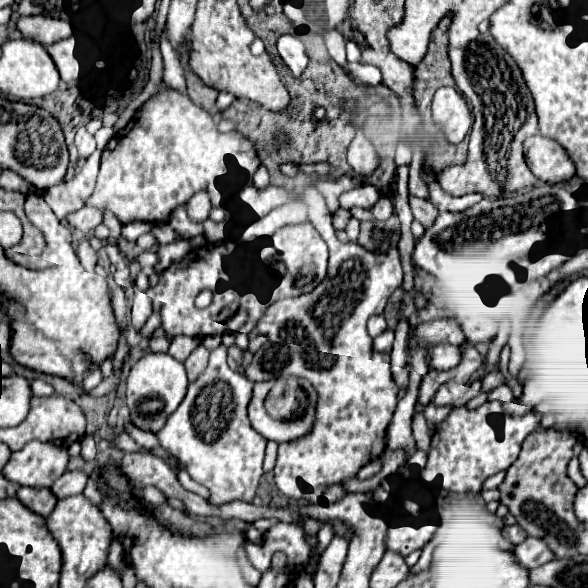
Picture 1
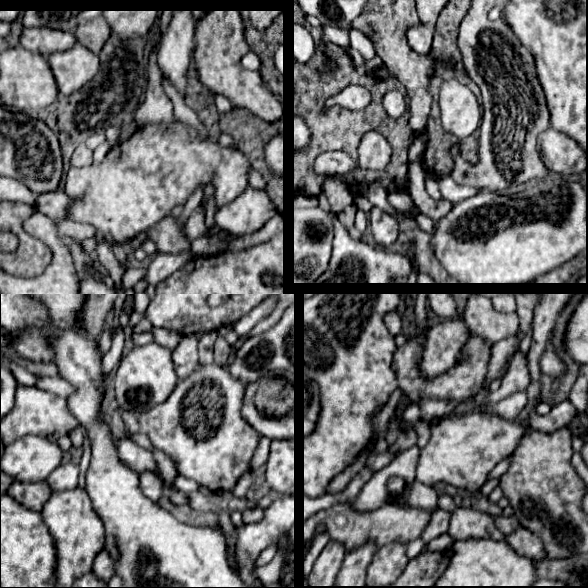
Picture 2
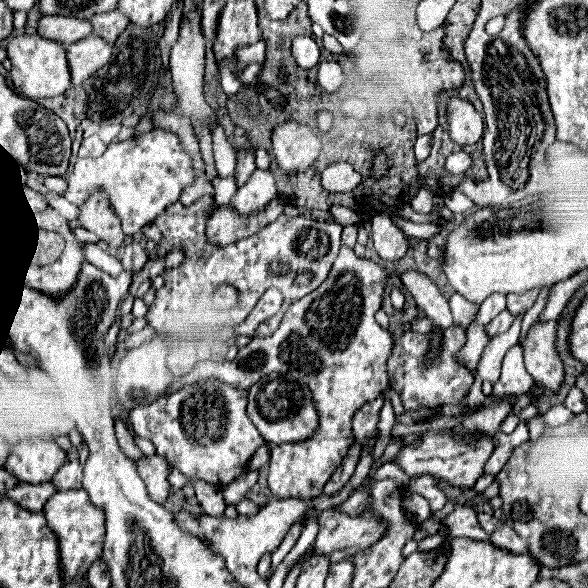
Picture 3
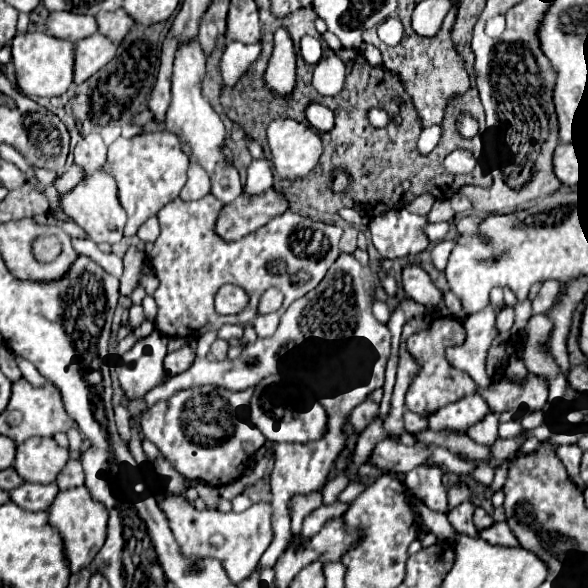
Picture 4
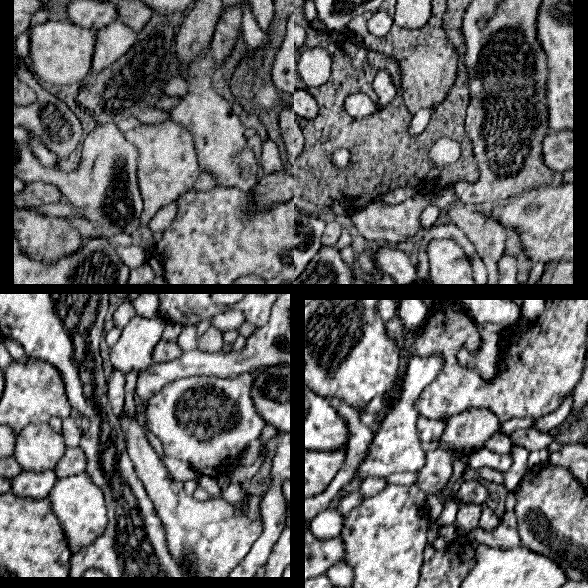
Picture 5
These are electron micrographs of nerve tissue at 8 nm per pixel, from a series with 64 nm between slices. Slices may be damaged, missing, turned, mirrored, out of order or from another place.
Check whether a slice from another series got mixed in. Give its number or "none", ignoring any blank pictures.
none

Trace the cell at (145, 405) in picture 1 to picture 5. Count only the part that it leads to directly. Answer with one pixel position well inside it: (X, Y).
(133, 352)

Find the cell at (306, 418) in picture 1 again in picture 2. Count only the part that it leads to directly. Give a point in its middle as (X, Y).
(284, 428)

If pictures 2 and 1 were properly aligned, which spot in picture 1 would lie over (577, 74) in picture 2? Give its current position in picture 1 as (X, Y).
(570, 82)

